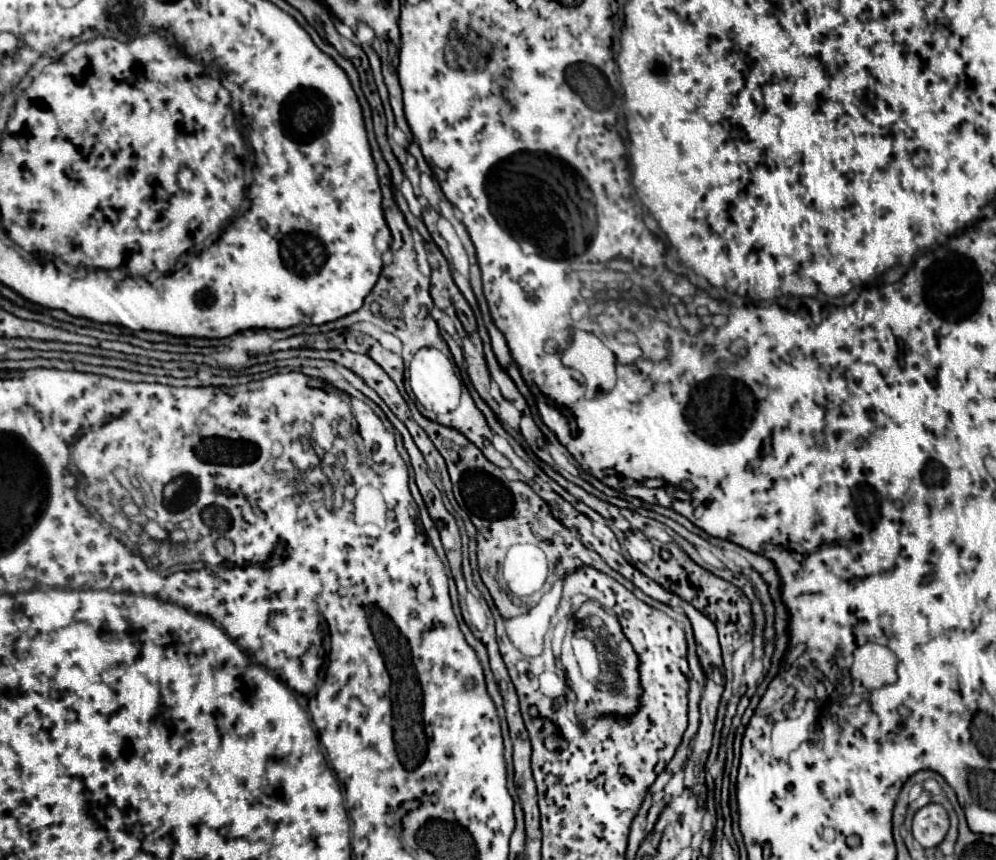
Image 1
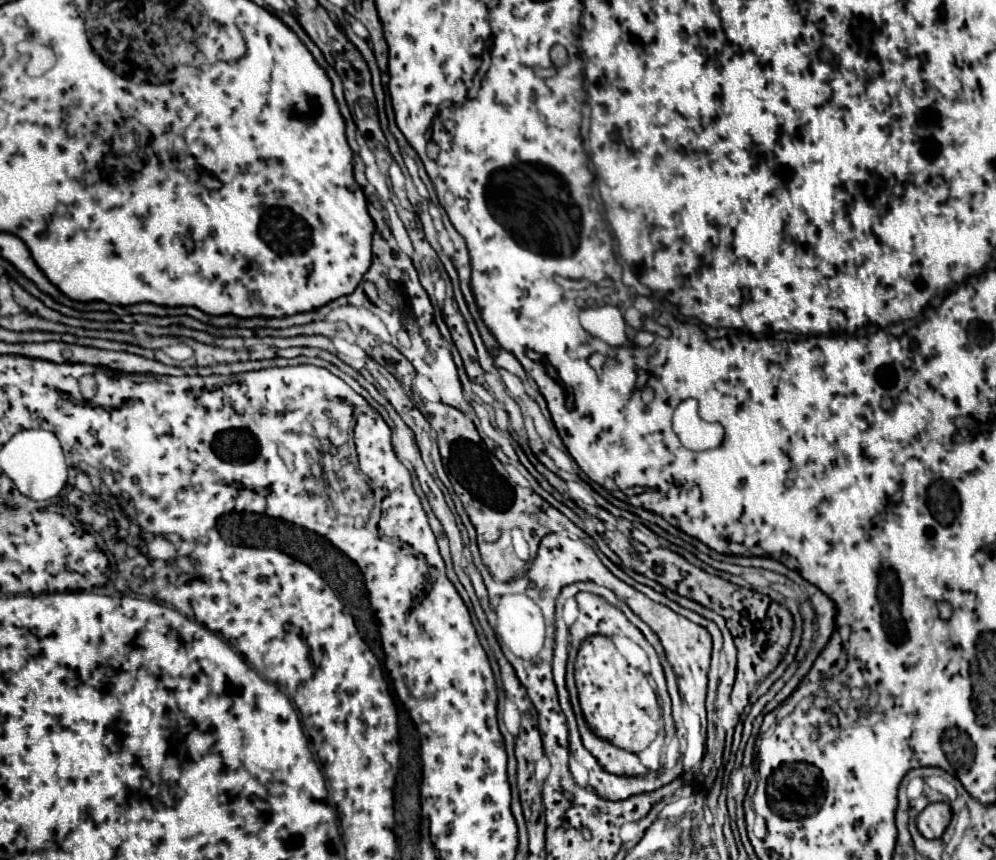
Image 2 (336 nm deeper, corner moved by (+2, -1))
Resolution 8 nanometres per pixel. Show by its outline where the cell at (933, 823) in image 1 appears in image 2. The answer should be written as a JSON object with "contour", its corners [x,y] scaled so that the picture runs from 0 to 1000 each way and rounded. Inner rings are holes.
{"contour":[[[939,933],[933,935],[923,949],[921,949],[921,963],[929,974],[945,974],[947,965],[955,956],[955,937],[951,933]]]}

